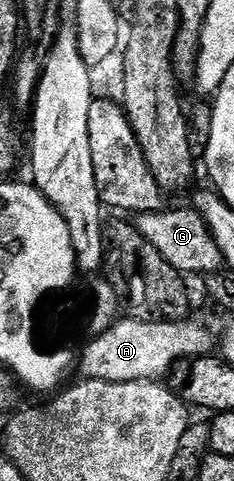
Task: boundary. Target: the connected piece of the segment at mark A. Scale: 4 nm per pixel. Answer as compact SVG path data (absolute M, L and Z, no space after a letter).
M131 316L121 317L102 336L92 338L85 348L84 355L79 355L78 370L85 379L106 380L107 382L154 382L163 379L178 362L203 358L214 350L212 334L200 322L185 320L182 322L143 322Z

